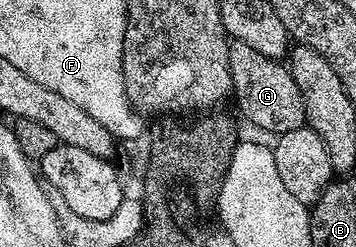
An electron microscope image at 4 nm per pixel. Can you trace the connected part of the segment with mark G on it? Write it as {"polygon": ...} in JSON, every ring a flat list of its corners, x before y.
{"polygon":[[232,40,228,43,228,67,232,77,232,94,240,110,260,130,271,136,294,132,294,128,305,125,304,97,294,84,291,69,283,61,262,56,254,52,250,44]]}

